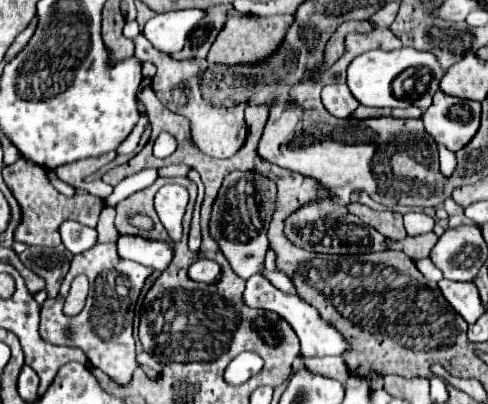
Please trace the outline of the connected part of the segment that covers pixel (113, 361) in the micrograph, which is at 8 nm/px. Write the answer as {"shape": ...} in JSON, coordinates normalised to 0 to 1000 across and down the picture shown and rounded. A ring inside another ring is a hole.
{"shape":[[[238,599],[230,604],[197,604],[184,619],[156,629],[143,673],[135,678],[123,723],[115,738],[98,738],[82,767],[82,832],[102,851],[135,851],[160,856],[176,871],[184,901],[193,911],[213,916],[225,936],[246,950],[258,950],[279,916],[279,861],[270,832],[270,762],[283,743],[283,723],[311,663],[295,663],[270,644],[250,644],[238,629]],[[176,678],[184,693],[184,723],[176,743],[176,762],[156,787],[135,787],[127,777],[127,752],[139,728],[143,698],[160,683]]]}

